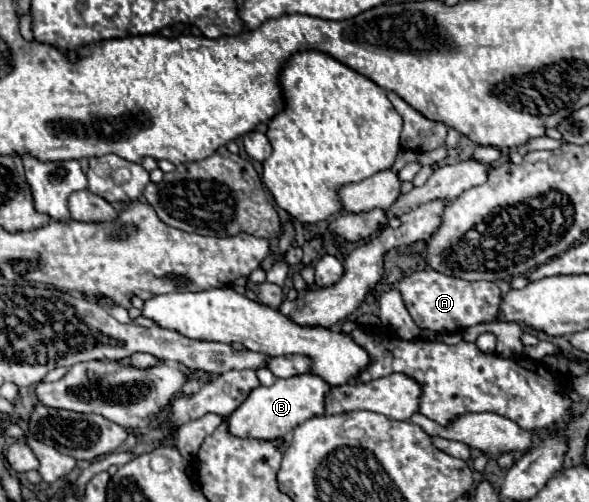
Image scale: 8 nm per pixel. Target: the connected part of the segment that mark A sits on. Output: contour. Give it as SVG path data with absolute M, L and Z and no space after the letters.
M434 269L414 271L412 275L404 277L398 285L398 291L414 323L420 329L434 333L460 333L472 325L496 321L502 303L502 295L496 283L446 277L444 273L438 273Z

